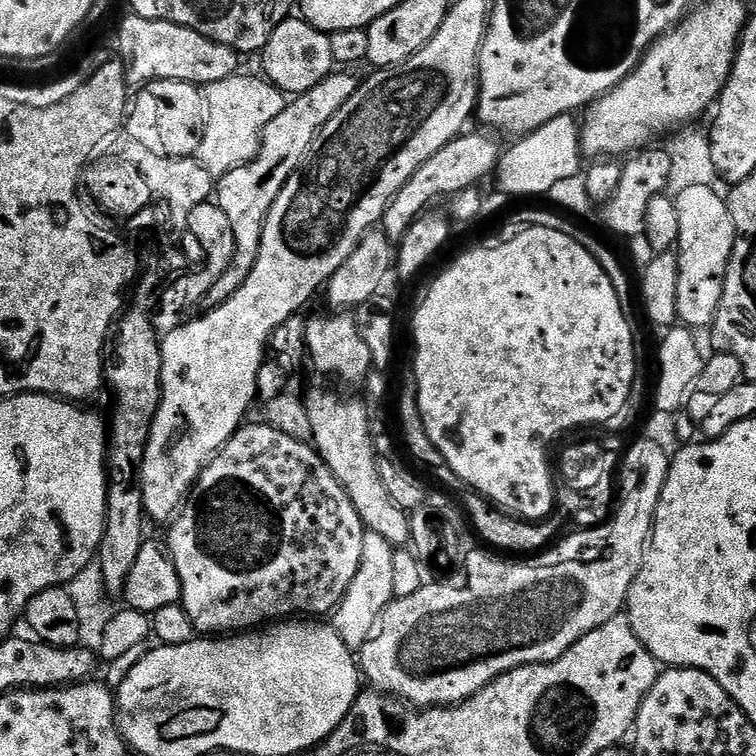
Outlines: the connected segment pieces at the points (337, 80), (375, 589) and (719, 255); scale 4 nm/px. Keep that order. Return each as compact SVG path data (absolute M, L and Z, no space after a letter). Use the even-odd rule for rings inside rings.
M333 71L331 76L318 82L318 86L289 99L284 105L282 114L278 114L278 118L274 118L274 122L266 126L260 139L259 154L250 162L219 177L214 188L214 200L230 218L236 253L222 278L210 287L210 292L203 298L202 304L205 309L217 308L222 302L226 302L226 298L235 294L242 286L242 282L250 278L250 270L254 270L254 262L258 262L264 219L270 214L282 186L286 186L286 182L304 159L308 147L320 133L320 128L326 126L326 122L330 122L330 118L334 118L334 114L338 114L338 110L346 106L346 102L356 93L357 77L352 77L348 72L351 71Z
M365 531L362 538L362 562L358 566L358 574L354 574L354 582L346 590L342 602L331 613L330 623L342 638L346 647L359 650L372 637L378 618L386 610L386 606L394 599L393 563L396 548L382 534Z
M711 183L691 186L674 197L679 223L674 247L678 258L678 320L691 329L707 328L716 317L724 275L736 241L736 227L728 201L713 188Z

